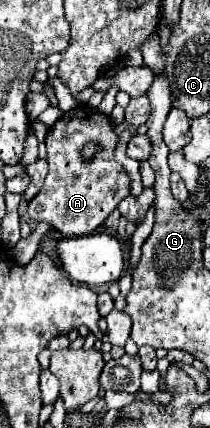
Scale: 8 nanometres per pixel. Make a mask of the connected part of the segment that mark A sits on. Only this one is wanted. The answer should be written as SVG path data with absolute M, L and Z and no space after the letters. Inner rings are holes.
M89 105L75 107L65 113L47 133L47 177L41 191L27 201L27 213L37 223L55 227L65 237L89 235L105 223L117 203L129 193L129 177L123 167L113 159L113 149L119 135L113 131L111 121L99 109ZM85 143L97 143L99 151L93 159L85 159L81 149Z

